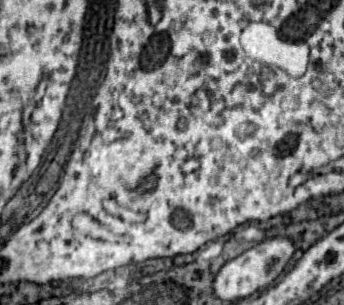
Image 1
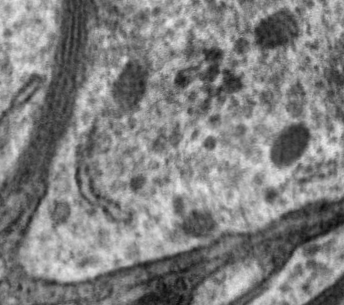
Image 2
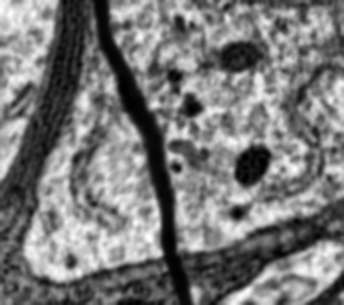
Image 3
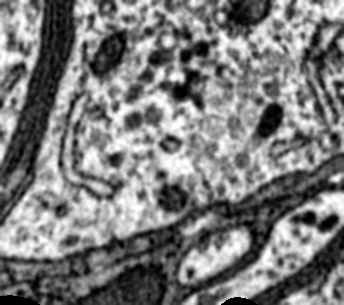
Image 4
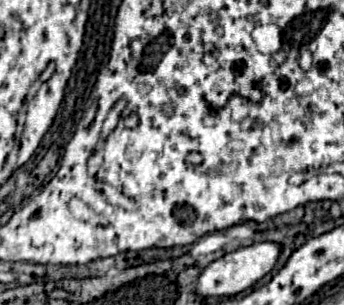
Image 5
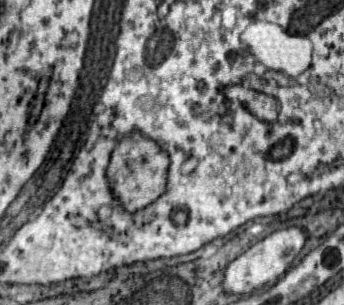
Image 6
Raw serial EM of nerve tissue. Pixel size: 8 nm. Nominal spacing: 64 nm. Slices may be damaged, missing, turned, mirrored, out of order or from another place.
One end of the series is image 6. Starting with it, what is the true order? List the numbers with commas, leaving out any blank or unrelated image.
6, 1, 5, 4, 2, 3

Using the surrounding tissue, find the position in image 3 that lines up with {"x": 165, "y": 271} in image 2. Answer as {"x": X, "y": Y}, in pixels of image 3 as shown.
{"x": 144, "y": 275}

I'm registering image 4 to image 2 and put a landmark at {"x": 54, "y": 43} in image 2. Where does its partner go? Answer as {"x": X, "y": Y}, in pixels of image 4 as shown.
{"x": 33, "y": 28}

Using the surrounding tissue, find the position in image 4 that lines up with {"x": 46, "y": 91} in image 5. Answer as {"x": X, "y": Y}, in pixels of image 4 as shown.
{"x": 16, "y": 92}

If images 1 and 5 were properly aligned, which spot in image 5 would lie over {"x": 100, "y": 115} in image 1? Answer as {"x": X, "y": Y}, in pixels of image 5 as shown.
{"x": 105, "y": 101}

